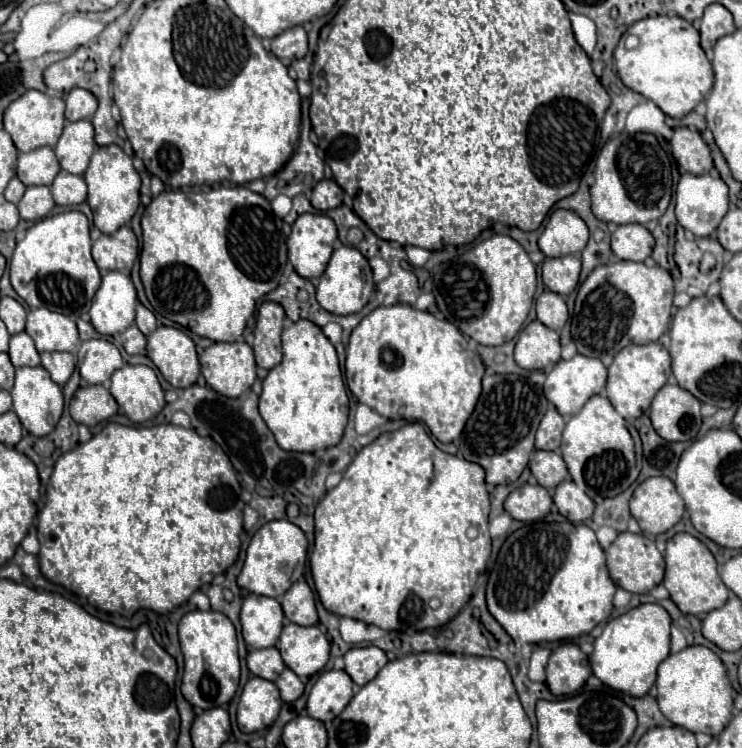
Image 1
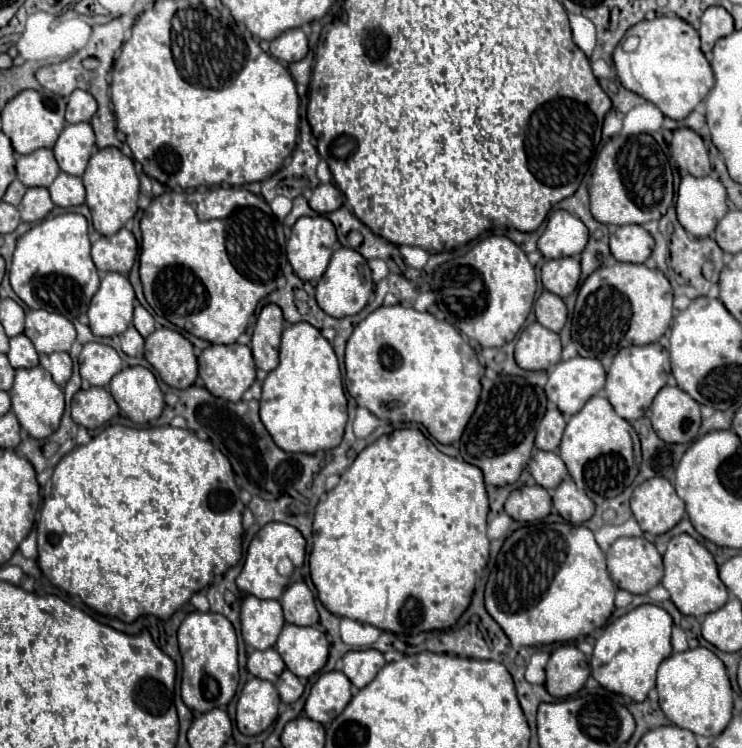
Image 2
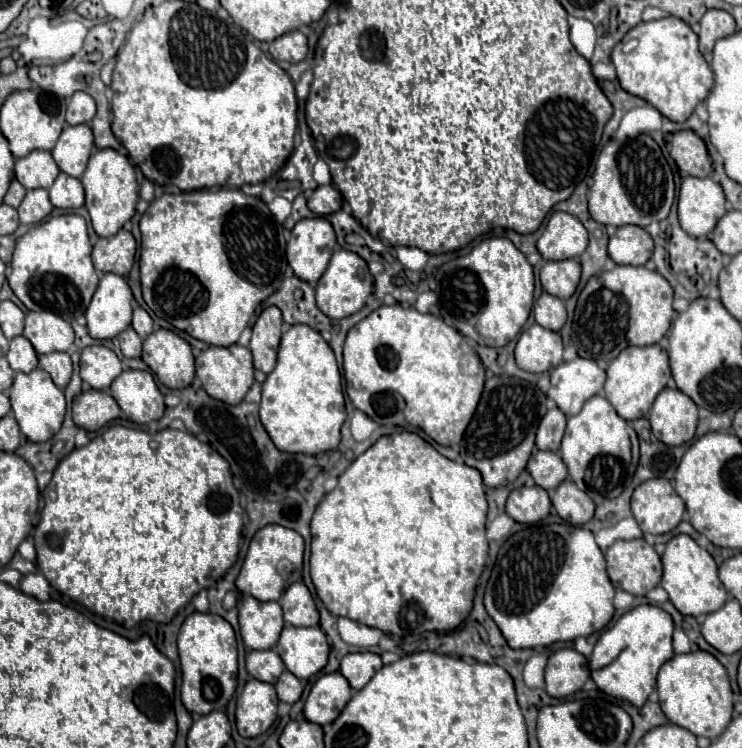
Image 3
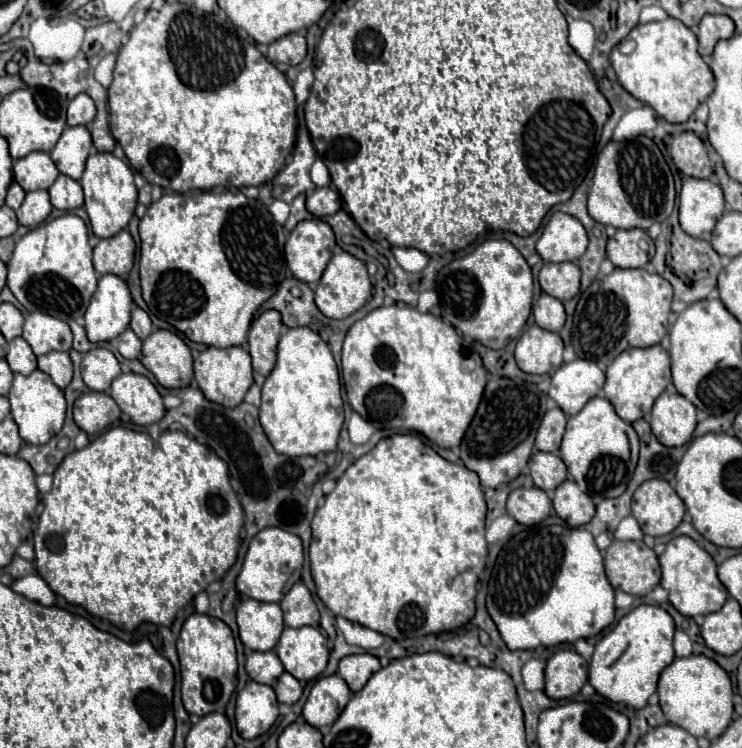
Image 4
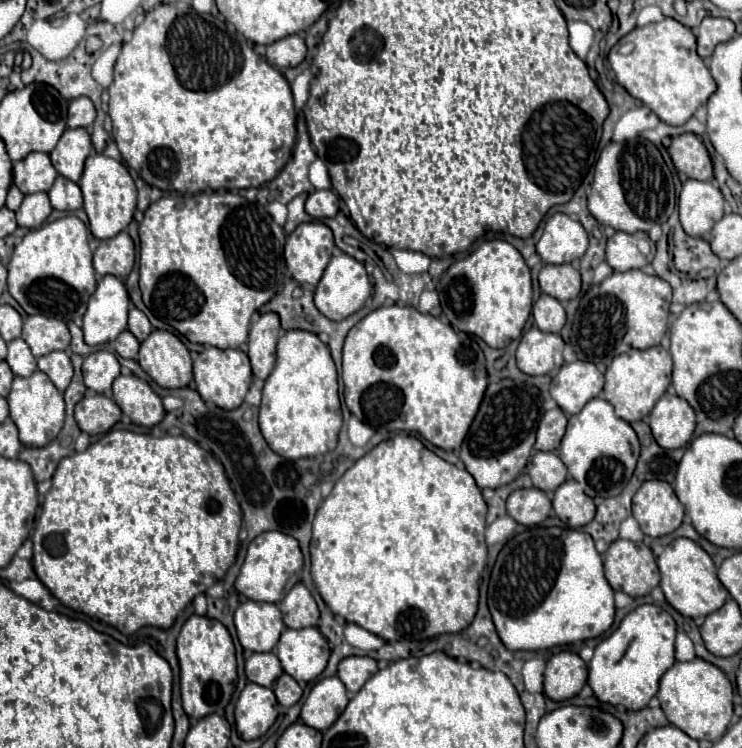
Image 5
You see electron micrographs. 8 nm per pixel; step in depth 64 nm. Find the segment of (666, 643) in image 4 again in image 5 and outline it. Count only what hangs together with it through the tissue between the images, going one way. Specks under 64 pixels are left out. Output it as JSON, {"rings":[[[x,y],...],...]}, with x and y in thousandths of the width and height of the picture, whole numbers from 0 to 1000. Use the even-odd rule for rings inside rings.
{"rings":[[[871,807],[849,818],[833,840],[836,837],[838,837],[838,845],[849,850],[846,869],[841,872],[836,885],[825,888],[819,896],[809,893],[817,888],[796,882],[792,888],[792,914],[811,939],[819,939],[825,944],[841,944],[849,949],[865,949],[873,944],[876,933],[887,925],[887,909],[892,906],[898,893],[903,893],[911,885],[908,880],[911,832],[889,810]],[[841,832],[846,832],[844,840],[841,840]]]}

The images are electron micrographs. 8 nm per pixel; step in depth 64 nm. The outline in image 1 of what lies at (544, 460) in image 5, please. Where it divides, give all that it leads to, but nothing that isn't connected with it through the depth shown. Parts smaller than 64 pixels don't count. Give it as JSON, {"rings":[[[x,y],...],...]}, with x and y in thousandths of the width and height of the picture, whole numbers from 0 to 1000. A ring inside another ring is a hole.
{"rings":[[[720,602],[714,610],[714,628],[728,650],[747,655],[763,636],[763,618],[752,604],[736,604],[736,602]]]}

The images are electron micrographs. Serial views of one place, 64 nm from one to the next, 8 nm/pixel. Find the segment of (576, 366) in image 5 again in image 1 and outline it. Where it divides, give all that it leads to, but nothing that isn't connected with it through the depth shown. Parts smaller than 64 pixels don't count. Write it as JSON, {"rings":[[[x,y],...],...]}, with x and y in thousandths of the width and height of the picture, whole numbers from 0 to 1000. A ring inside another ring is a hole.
{"rings":[[[776,473],[771,481],[755,481],[752,487],[747,487],[733,511],[733,529],[739,532],[739,537],[749,543],[749,548],[757,556],[771,556],[784,548],[784,543],[795,529],[809,527],[814,516],[817,516],[817,489],[806,479]]]}

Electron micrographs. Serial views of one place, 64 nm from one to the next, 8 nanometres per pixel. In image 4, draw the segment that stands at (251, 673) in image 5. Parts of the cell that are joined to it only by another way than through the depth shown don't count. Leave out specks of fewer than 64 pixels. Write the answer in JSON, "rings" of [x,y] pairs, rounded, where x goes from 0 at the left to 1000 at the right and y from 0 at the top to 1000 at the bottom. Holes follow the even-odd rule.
{"rings":[[[367,869],[340,872],[332,880],[332,898],[342,912],[369,917],[375,904],[383,898],[383,890],[380,890],[377,880],[372,877],[372,872],[367,872]]]}

